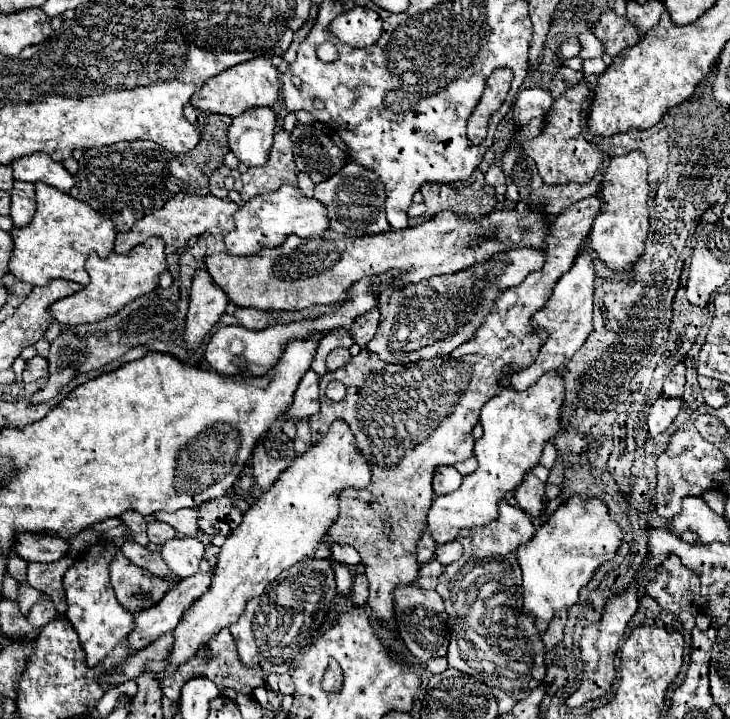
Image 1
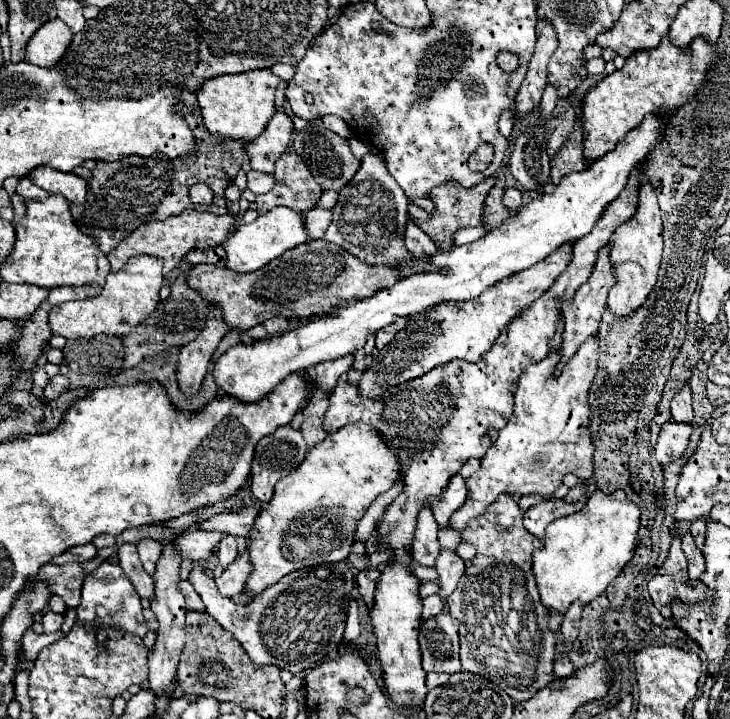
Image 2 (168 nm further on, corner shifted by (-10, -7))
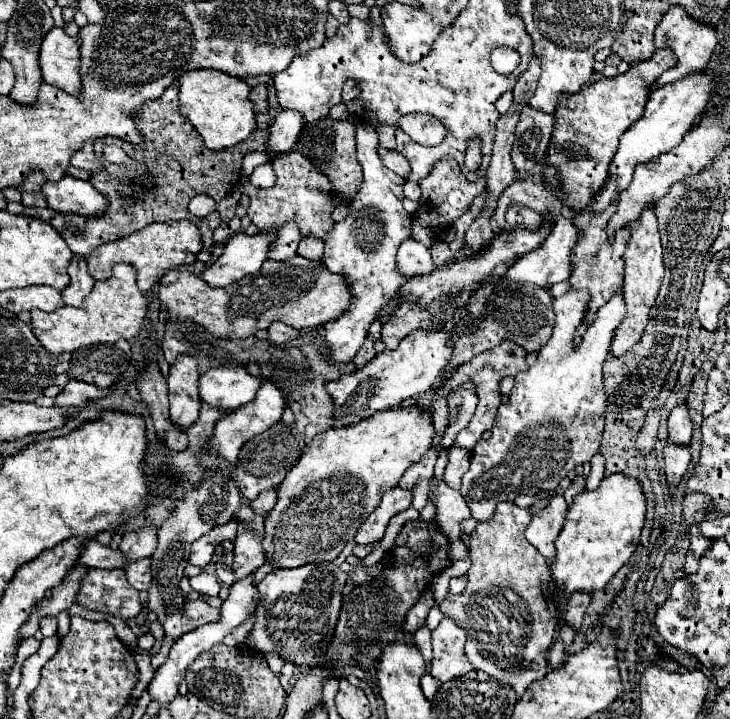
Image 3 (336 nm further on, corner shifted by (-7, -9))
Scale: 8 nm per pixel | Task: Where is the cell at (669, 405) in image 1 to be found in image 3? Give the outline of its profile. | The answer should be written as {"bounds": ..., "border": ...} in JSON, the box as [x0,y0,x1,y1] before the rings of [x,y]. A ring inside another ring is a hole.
{"bounds":[663,442,691,488],"border":[[[667,442],[663,446],[663,460],[665,460],[665,476],[667,476],[667,484],[671,488],[675,488],[683,474],[687,472],[687,466],[691,462],[691,452],[687,446],[683,444],[675,444],[675,442]]]}

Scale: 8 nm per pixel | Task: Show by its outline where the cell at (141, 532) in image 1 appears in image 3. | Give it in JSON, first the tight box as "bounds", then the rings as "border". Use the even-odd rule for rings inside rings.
{"bounds":[125,558,151,590],"border":[[[141,558],[141,560],[133,562],[133,566],[125,568],[127,580],[129,580],[129,584],[133,588],[137,588],[137,590],[149,590],[149,582],[151,582],[149,566],[151,566],[151,558]]]}

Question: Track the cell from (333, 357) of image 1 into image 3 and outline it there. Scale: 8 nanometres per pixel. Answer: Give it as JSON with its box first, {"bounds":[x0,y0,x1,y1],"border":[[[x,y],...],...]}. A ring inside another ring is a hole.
{"bounds":[353,340,375,368],"border":[[[365,340],[365,344],[361,346],[361,350],[357,352],[357,356],[353,358],[353,364],[357,368],[363,368],[371,358],[375,356],[375,348],[373,348],[373,342],[371,340]]]}

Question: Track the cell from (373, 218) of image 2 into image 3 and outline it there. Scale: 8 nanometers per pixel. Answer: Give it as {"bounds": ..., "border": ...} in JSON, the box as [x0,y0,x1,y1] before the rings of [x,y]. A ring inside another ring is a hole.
{"bounds":[323,124,411,364],"border":[[[359,124],[357,160],[363,168],[363,184],[347,206],[347,218],[343,222],[335,222],[331,232],[325,236],[323,262],[329,270],[349,278],[353,294],[351,306],[345,314],[325,324],[325,340],[329,348],[329,356],[325,356],[325,360],[329,364],[345,364],[357,354],[367,338],[367,328],[373,318],[377,318],[377,310],[381,310],[381,306],[393,298],[397,286],[405,282],[405,276],[399,272],[395,260],[399,244],[411,236],[411,214],[407,214],[401,206],[405,180],[383,166],[377,148],[379,140],[373,126]]]}

